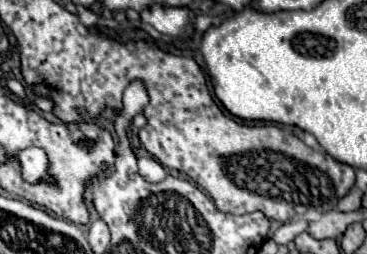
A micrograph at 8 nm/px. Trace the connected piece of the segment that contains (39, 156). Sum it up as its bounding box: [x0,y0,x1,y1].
[19,148,47,182]

